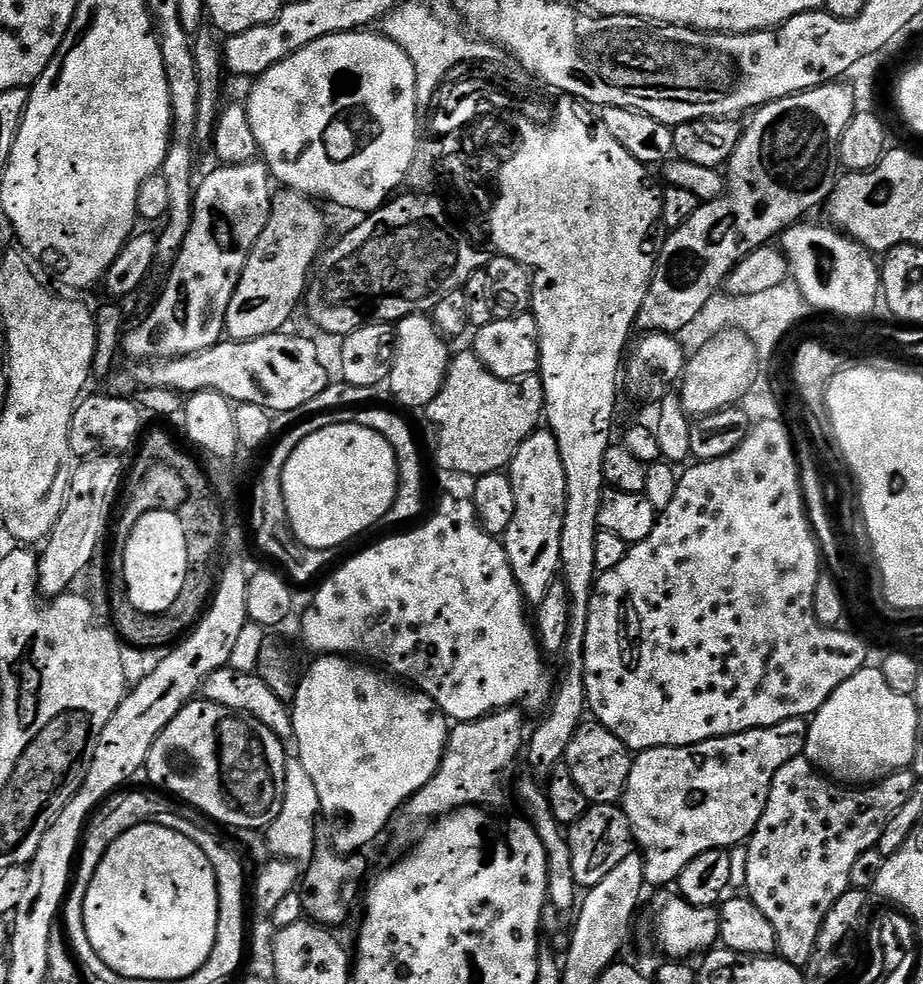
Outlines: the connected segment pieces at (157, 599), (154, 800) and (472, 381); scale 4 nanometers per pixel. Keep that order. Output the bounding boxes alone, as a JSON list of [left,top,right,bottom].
[[122,511,188,616],[62,790,177,961],[426,350,544,478]]

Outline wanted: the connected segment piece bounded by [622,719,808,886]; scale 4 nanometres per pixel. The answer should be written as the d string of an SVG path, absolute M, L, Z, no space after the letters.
M807 719L787 720L778 726L719 736L690 746L651 748L639 753L632 762L622 807L630 822L635 847L644 857L645 885L675 885L682 870L686 870L698 854L706 854L706 850L715 848L731 850L743 845L758 826L762 810L766 810L774 774L778 774L786 762L797 759L803 753L807 737Z

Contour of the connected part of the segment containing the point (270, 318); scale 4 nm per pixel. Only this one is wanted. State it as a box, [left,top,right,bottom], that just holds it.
[224,190,325,340]

